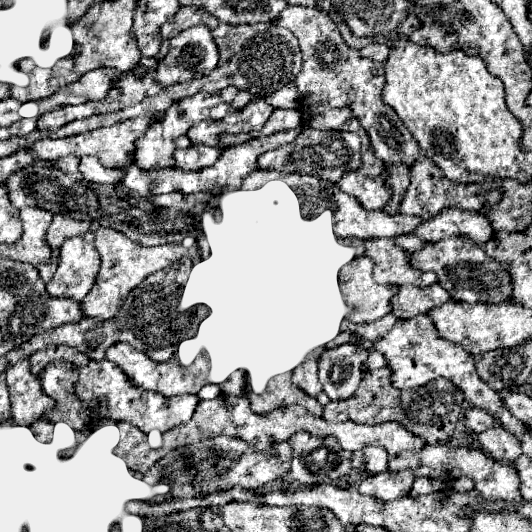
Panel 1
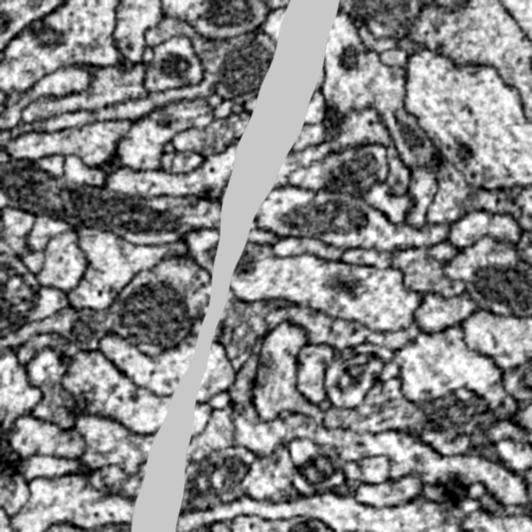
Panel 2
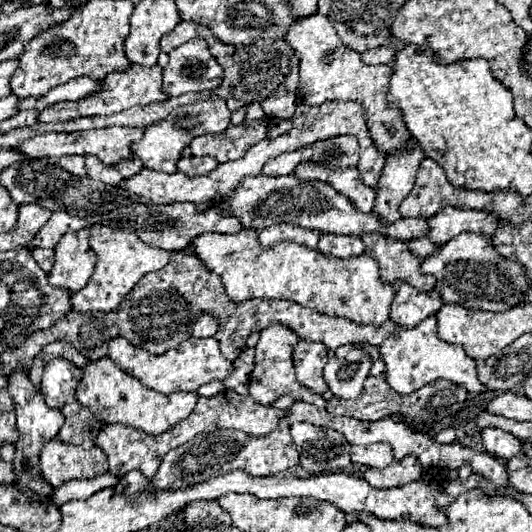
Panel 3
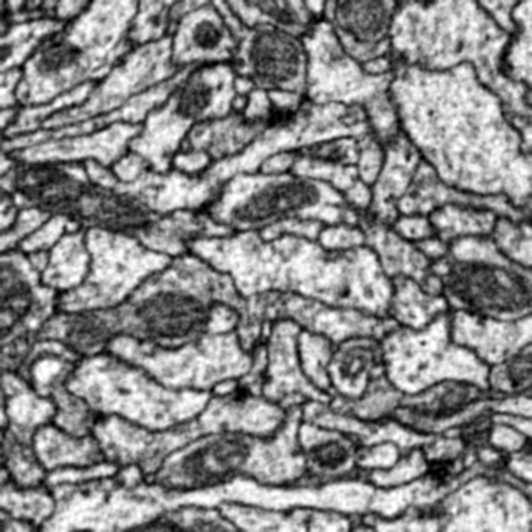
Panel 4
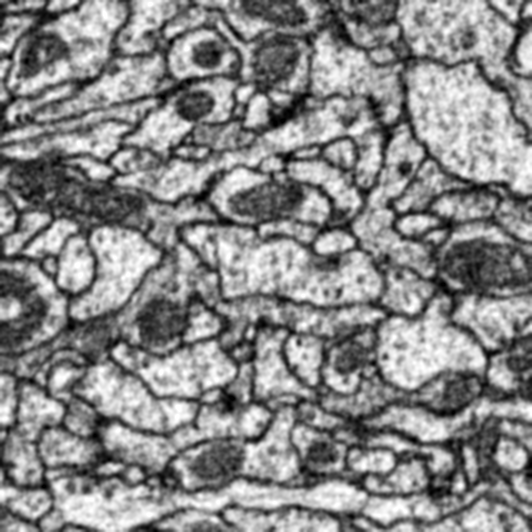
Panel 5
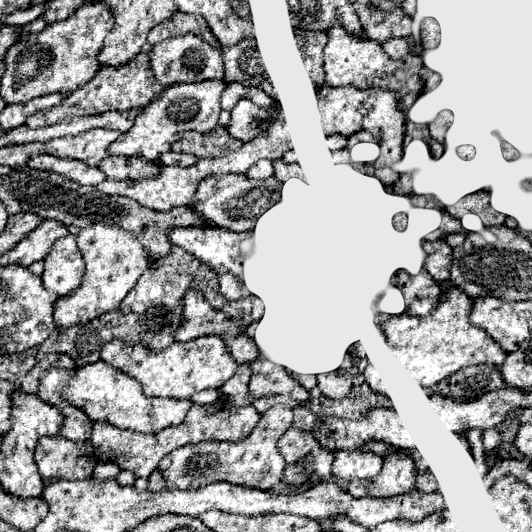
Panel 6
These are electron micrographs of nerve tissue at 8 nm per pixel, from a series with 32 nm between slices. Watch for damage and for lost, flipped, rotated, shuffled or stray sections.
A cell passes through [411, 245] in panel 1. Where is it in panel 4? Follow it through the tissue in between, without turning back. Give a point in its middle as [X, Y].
[435, 249]

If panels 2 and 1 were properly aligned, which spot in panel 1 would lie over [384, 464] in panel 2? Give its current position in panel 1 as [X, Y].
[384, 455]

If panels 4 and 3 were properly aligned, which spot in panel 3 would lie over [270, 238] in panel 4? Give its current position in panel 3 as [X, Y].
[270, 241]

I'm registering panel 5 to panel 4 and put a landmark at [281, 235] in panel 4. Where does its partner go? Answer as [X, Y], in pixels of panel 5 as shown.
[274, 236]

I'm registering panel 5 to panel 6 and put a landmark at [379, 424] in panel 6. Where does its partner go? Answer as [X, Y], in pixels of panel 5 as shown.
[393, 418]

